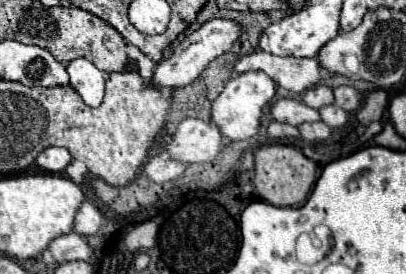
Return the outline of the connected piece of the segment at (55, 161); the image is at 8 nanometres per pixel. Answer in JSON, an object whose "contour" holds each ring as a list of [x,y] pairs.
{"contour":[[[47,147],[43,153],[39,153],[37,157],[37,165],[45,171],[53,171],[59,173],[63,171],[69,163],[73,161],[71,153],[65,147]]]}

